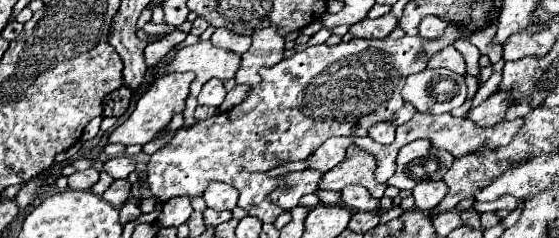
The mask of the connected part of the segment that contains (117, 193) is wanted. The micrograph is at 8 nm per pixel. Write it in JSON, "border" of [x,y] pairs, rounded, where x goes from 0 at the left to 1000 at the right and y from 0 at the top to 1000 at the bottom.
{"border":[[[209,752],[188,811],[184,828],[202,861],[202,870],[216,870],[224,861],[227,828],[231,828],[231,794],[234,794],[234,769],[227,752]]]}

